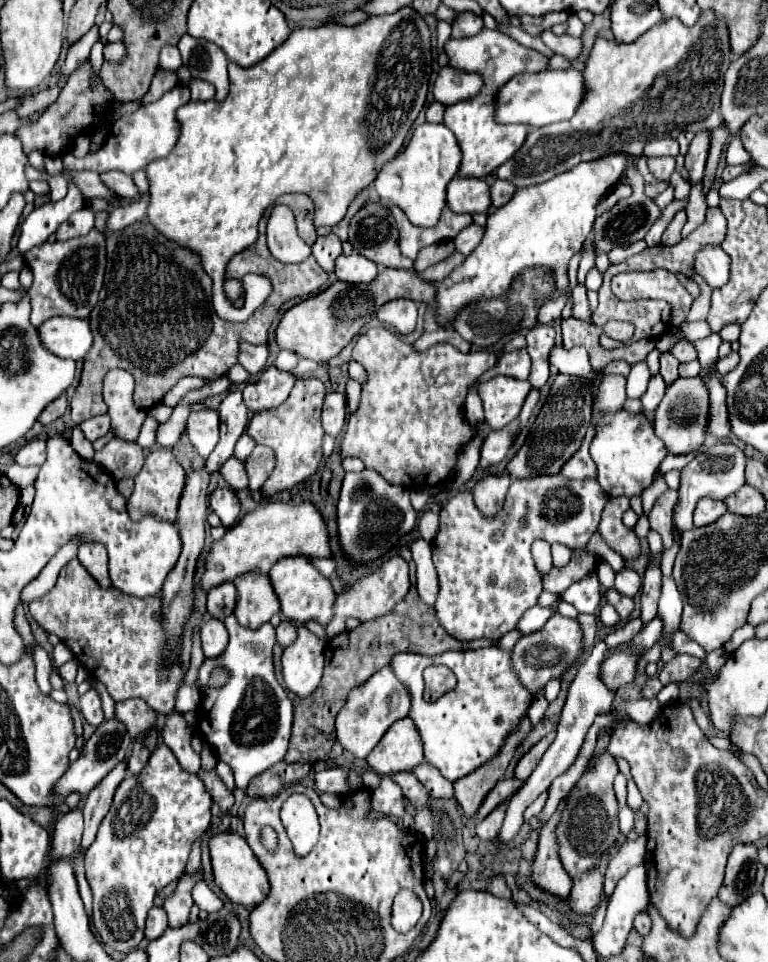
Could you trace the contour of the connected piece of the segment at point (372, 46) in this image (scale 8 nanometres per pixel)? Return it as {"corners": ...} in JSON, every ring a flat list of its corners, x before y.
{"corners":[[412,5,398,9,396,13,390,15,380,15,380,17,368,17,366,21,346,27,346,25,336,25,336,23,326,23,320,27,298,27,290,33,290,37,276,47,266,59,262,59,262,63,256,63,254,67,238,67,238,63,230,61,228,63,228,75,230,75,230,93,224,101,204,101,204,103,186,103,182,109,178,109,176,117,180,121,182,133,180,139,176,143,176,147,172,149,172,153,164,159,152,161,146,167,148,173,148,181,150,181,150,205,148,205,148,221,168,239,182,243,186,247,190,247,192,251,198,251,198,255,202,257,202,265,204,271,210,275,213,281,211,303,216,314,227,321,243,322,254,313,256,307,260,307,266,297,272,291,272,285,266,277,262,275,246,275,244,277,244,287,246,287,246,303,242,309,235,308,227,299,223,289,224,269,226,263,230,261,232,255,236,255,238,251,244,251,246,247,250,247,256,237,258,237,258,221,264,213,264,209,268,205,274,203,276,197,284,195,284,193,308,193,314,201,314,225,336,225,344,213,346,207,350,203,350,199,354,199,354,195,358,195,358,191,362,191,364,187,368,187,374,179,376,173,380,171,380,167,390,161,392,157,396,157,396,153,402,149,408,131,412,127,412,123,416,121,418,113,424,107,426,95,428,95,428,83,430,83,430,73,432,73,432,35,430,35,430,27,424,21,424,15,418,13]]}

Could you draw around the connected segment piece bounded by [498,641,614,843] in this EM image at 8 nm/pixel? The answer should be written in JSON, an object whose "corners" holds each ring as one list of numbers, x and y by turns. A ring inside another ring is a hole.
{"corners":[[598,641,596,647,586,655,584,663,580,665,578,675,574,677,574,681,572,681,572,685,570,685,570,691,568,691,568,697,566,697,566,705,564,705,562,715,560,715,556,739,552,741,552,745,550,745,548,751,544,753,542,761,540,761,538,767,534,769,534,773,522,783,522,787,516,789,516,793,514,793,514,795,510,797,510,801,508,801,508,811,506,811,502,829,500,829,500,833,498,833,498,837,500,837,502,843,510,843,510,841,518,835,518,831,520,831,520,827,522,827,522,823,524,823,524,811,526,811,526,807,536,799,536,795,542,793,542,791,546,791,546,789,550,787,552,779,558,777,558,775,562,775,562,773,576,761,578,751,580,751,580,747,582,747,582,743,584,743,584,735,586,735,586,731,590,729,594,717,596,717,598,713,604,713,604,711,608,713,608,711,612,709,614,691,608,691,606,685,598,679,598,671,600,671,600,663,602,663,602,659,604,659,604,651,606,651,606,643,604,643,604,641]]}

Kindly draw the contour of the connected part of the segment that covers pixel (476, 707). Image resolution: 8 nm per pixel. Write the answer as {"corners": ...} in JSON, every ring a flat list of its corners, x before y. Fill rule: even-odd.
{"corners":[[482,647,474,651,446,651,434,657,396,653,390,661,390,667,410,693,412,707,408,717,414,721,422,737,424,759,434,765,448,781,456,781,472,773,482,763,492,759,502,747,506,735,518,725,520,715,528,711,532,701,532,693,528,693,510,671,510,653,496,647],[426,665,446,665,458,677,456,687,444,693,434,703,426,703,422,699,422,671,426,669]]}

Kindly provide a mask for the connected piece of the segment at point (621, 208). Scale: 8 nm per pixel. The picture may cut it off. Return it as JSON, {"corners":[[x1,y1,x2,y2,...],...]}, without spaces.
{"corners":[[630,167,630,171,626,171,626,181,632,185,632,195,628,199,618,201,612,209,604,211,594,221,592,237,594,237,594,249,598,255,608,253,618,245,628,245,628,243,636,243,636,241,644,239,644,235,648,233,648,229,660,215,660,207,654,203,654,199,644,195,644,179,634,167]]}

